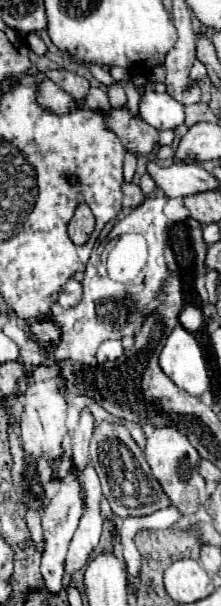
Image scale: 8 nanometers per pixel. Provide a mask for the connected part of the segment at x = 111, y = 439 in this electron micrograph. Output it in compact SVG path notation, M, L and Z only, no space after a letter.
M103 421L95 427L91 437L91 461L101 479L103 495L117 517L143 517L171 505L157 479L151 475L143 451L137 447L125 425Z

